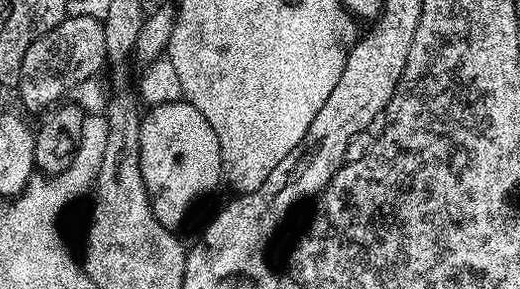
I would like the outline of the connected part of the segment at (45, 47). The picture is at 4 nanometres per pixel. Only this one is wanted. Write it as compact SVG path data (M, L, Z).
M89 16L65 18L61 25L33 41L33 45L29 45L25 53L19 78L23 103L31 111L46 112L54 108L64 97L70 96L75 88L81 85L81 81L96 78L100 74L98 71L105 67L106 63L102 22Z

